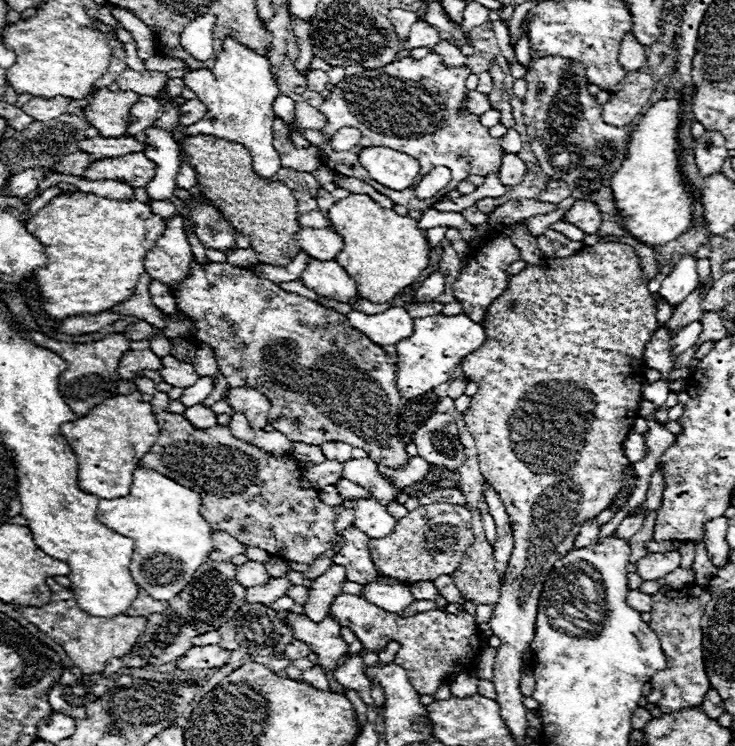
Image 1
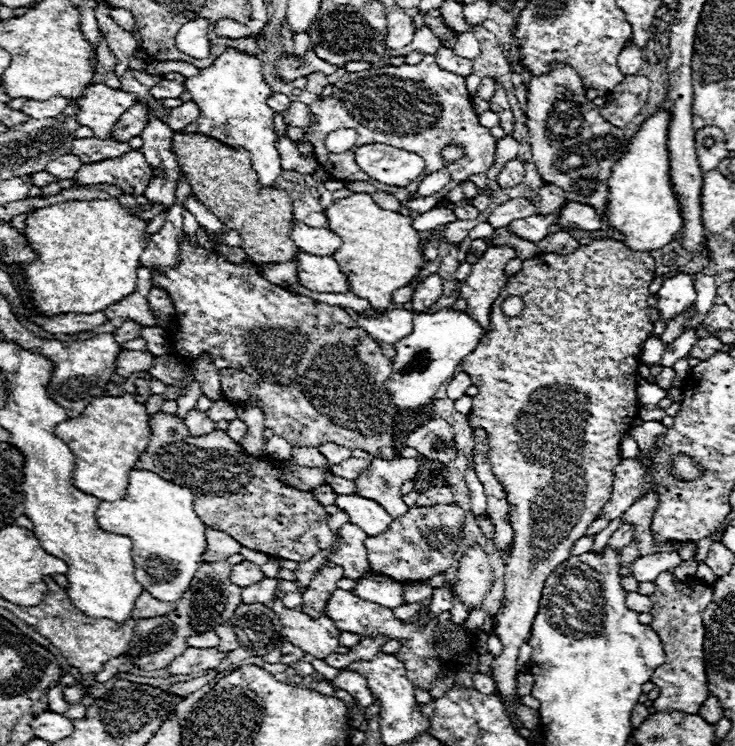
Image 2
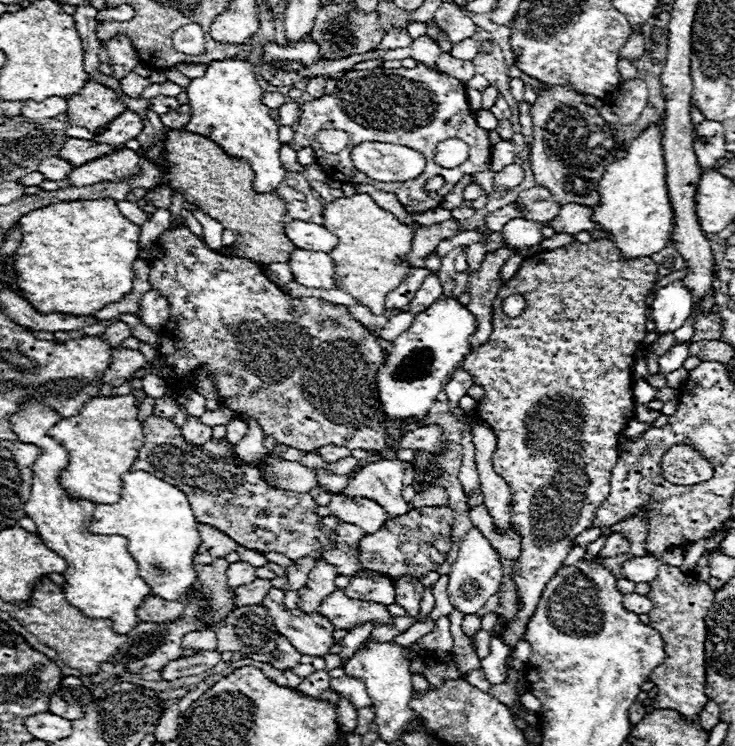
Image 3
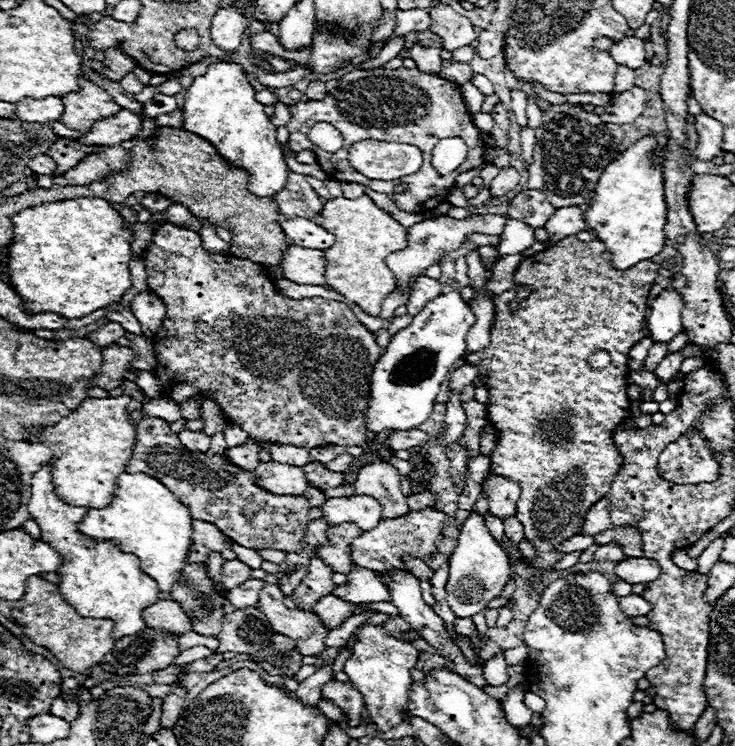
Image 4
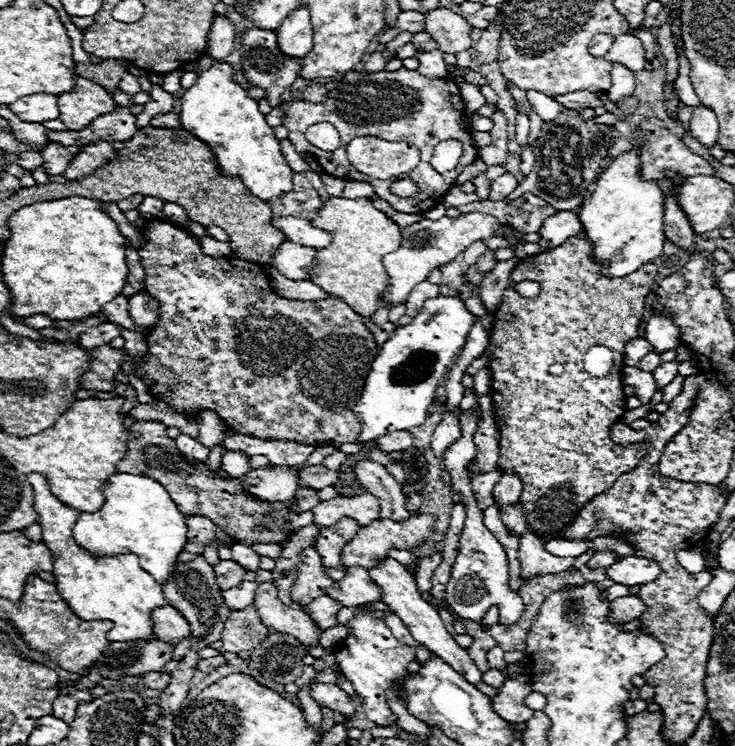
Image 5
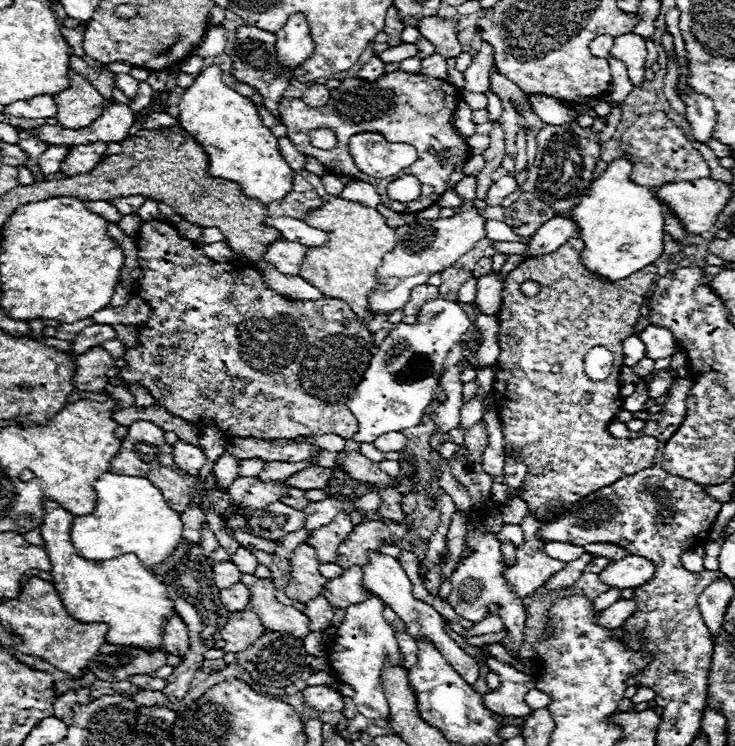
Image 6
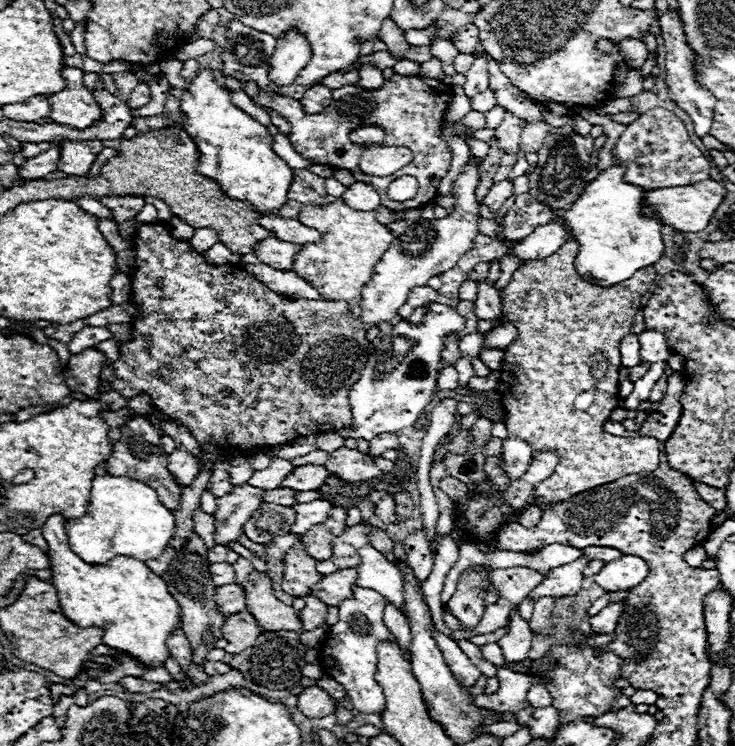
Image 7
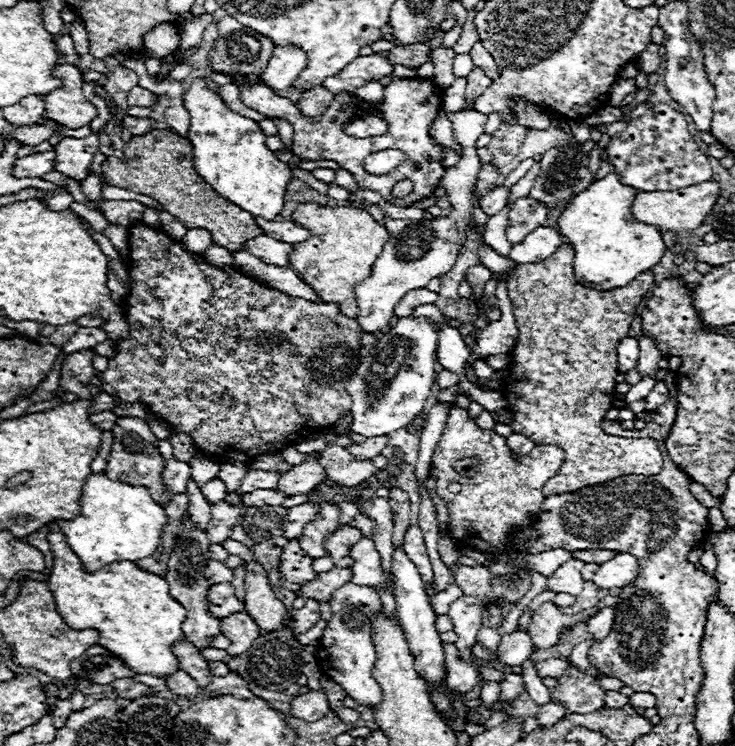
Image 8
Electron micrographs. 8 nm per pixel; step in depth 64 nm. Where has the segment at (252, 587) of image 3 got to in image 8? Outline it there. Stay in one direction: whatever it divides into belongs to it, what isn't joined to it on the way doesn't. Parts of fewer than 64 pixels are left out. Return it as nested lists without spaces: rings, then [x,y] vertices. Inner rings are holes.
[[[216,584],[212,586],[212,592],[208,592],[208,612],[212,612],[212,616],[224,618],[242,610],[244,604],[234,596],[234,588],[230,584]]]

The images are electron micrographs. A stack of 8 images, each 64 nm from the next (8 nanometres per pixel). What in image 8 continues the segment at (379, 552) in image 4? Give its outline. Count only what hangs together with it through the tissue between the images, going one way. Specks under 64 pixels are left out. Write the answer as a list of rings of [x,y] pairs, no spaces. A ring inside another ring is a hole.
[[[340,526],[340,530],[336,530],[334,534],[330,534],[324,544],[326,544],[326,552],[332,558],[334,566],[338,568],[350,568],[352,566],[352,558],[350,558],[350,546],[354,542],[358,542],[362,538],[362,532],[358,528],[350,528],[350,526]]]

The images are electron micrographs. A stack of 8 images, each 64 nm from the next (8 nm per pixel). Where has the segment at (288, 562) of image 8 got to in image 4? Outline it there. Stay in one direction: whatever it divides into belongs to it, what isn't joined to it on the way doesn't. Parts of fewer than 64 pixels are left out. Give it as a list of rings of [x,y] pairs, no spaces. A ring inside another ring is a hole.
[[[312,556],[308,564],[308,572],[292,592],[292,598],[298,604],[298,608],[310,610],[316,604],[316,600],[332,594],[334,588],[336,584],[332,582],[332,568],[328,568],[318,556]]]

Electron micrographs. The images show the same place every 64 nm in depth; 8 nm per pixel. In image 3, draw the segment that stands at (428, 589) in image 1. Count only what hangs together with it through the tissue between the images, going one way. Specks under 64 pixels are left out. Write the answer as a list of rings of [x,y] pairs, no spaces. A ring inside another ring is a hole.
[[[400,576],[400,578],[394,578],[394,584],[396,584],[396,604],[402,606],[406,614],[412,618],[420,616],[420,600],[424,592],[424,586],[420,584],[420,580],[412,576]]]

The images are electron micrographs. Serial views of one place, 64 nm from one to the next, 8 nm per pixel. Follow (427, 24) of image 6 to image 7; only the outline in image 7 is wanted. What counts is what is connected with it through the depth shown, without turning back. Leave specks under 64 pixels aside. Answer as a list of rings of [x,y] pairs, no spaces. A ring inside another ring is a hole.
[[[448,38],[446,40],[434,40],[432,42],[432,56],[442,62],[442,78],[440,80],[450,82],[450,78],[456,74],[454,72],[454,66],[452,66],[454,58],[458,56],[456,46]]]

